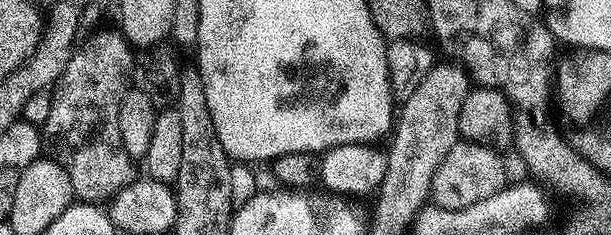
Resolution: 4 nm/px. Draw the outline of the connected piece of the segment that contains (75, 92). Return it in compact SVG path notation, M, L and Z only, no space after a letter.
M116 30L98 36L86 44L77 47L66 70L51 89L52 101L48 104L48 117L42 123L42 135L50 149L51 158L60 163L62 169L69 174L75 199L89 204L100 204L111 201L112 197L130 186L130 182L138 176L135 166L132 165L135 164L133 157L126 154L126 146L122 146L122 134L118 134L118 106L130 84L134 52L128 41Z

